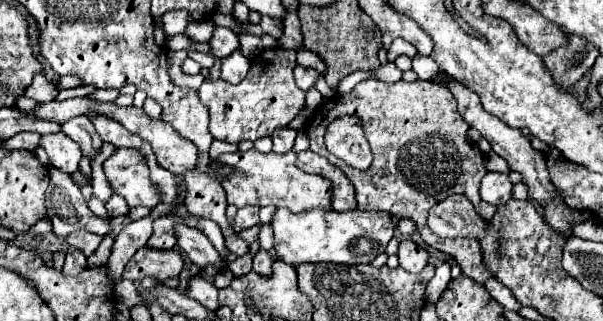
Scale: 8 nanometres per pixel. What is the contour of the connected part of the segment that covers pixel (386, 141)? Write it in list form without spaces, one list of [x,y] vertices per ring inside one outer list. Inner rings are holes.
[[[369,77],[357,83],[351,93],[337,95],[333,101],[323,103],[315,111],[315,119],[309,121],[307,135],[311,141],[311,151],[335,163],[349,177],[355,187],[359,209],[387,211],[393,217],[413,219],[427,245],[451,255],[467,277],[475,279],[477,283],[485,283],[491,277],[491,271],[483,267],[483,251],[479,249],[477,239],[439,239],[427,225],[429,209],[451,193],[467,193],[481,219],[491,219],[491,215],[497,211],[495,205],[483,203],[479,195],[479,181],[487,169],[483,165],[483,153],[479,147],[467,141],[467,129],[469,125],[459,115],[455,97],[447,91],[447,87],[433,81],[383,83],[375,77]],[[407,109],[419,111],[409,115]],[[339,115],[355,115],[361,119],[365,137],[373,151],[373,163],[369,169],[353,169],[327,151],[323,135],[327,125]]]

